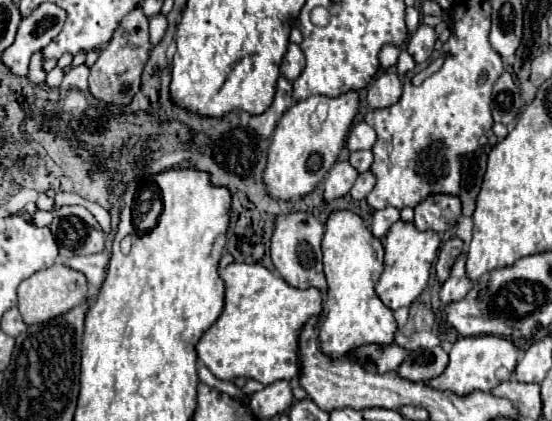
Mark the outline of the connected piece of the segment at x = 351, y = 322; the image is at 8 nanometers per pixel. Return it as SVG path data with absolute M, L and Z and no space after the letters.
M351 211L331 213L323 237L323 267L329 283L325 297L327 317L319 329L319 347L323 355L329 359L345 359L361 345L391 345L395 341L397 321L393 311L375 295L375 283L385 267L383 243L371 235L359 215Z

